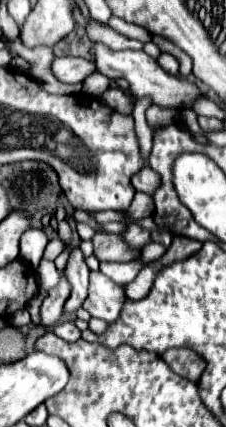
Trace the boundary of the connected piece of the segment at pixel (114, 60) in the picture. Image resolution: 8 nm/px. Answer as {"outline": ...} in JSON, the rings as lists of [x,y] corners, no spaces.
{"outline":[[[91,42],[91,48],[95,52],[95,64],[101,74],[105,74],[111,80],[123,78],[129,82],[131,92],[141,98],[141,96],[151,96],[155,104],[161,106],[173,106],[173,108],[191,108],[193,100],[201,94],[199,88],[185,78],[171,76],[167,74],[151,56],[147,56],[143,50],[111,50],[103,42]]]}

